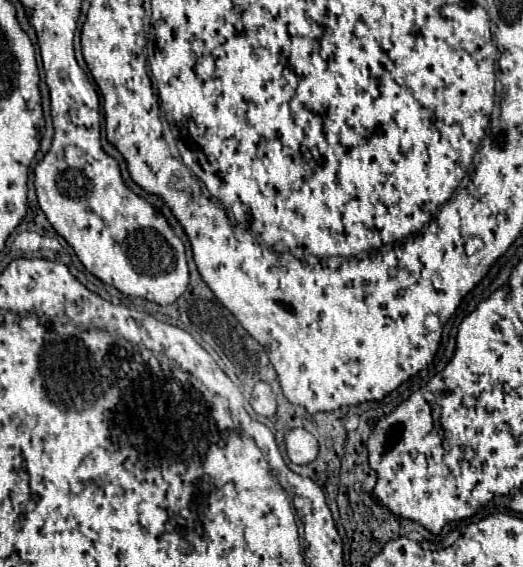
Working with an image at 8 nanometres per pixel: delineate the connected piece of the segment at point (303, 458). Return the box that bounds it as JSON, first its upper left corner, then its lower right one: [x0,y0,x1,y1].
[286,429,318,465]

